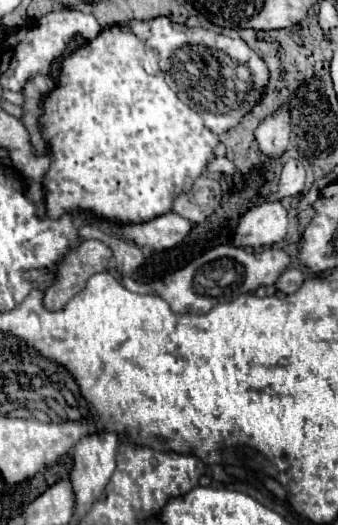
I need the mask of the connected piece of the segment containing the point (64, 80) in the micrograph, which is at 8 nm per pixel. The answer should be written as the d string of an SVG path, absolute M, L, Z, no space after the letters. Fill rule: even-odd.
M112 26L104 32L100 32L94 40L90 40L86 46L82 46L80 50L76 50L74 54L64 58L62 64L62 72L60 72L60 82L56 86L56 90L52 90L46 98L44 98L44 114L42 114L42 130L44 130L44 138L50 142L50 152L52 152L52 166L48 170L48 174L44 176L44 192L46 192L46 212L50 218L58 218L64 212L70 212L74 208L82 208L88 210L100 218L108 218L108 220L116 220L120 224L126 222L146 222L154 216L166 214L172 208L172 202L180 196L190 192L194 178L198 178L200 174L206 172L206 164L214 158L212 148L218 144L218 136L212 134L204 124L202 118L190 110L184 102L178 100L178 96L168 88L168 84L164 82L160 70L158 70L158 56L156 52L146 52L146 48L140 44L140 40L126 28L120 26ZM146 60L152 62L152 74L146 70Z

